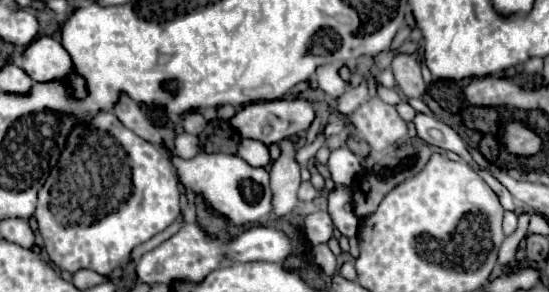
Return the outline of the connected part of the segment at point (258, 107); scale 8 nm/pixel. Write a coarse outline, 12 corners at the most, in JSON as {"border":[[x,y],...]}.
{"border":[[309,100],[245,104],[229,122],[269,146],[307,130]]}

